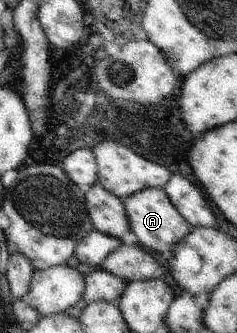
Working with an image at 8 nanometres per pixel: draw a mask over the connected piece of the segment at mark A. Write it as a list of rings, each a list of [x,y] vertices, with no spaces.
[[[144,188],[142,191],[132,193],[123,200],[130,230],[138,238],[139,244],[158,253],[172,253],[174,246],[184,239],[193,227],[176,211],[164,188]]]

